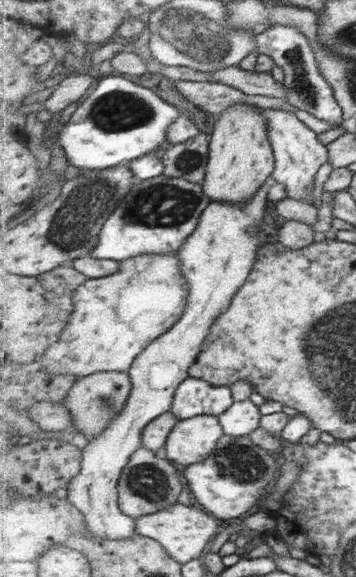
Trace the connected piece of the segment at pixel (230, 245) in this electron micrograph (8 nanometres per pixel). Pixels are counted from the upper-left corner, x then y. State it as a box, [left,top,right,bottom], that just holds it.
[67,185,271,540]

